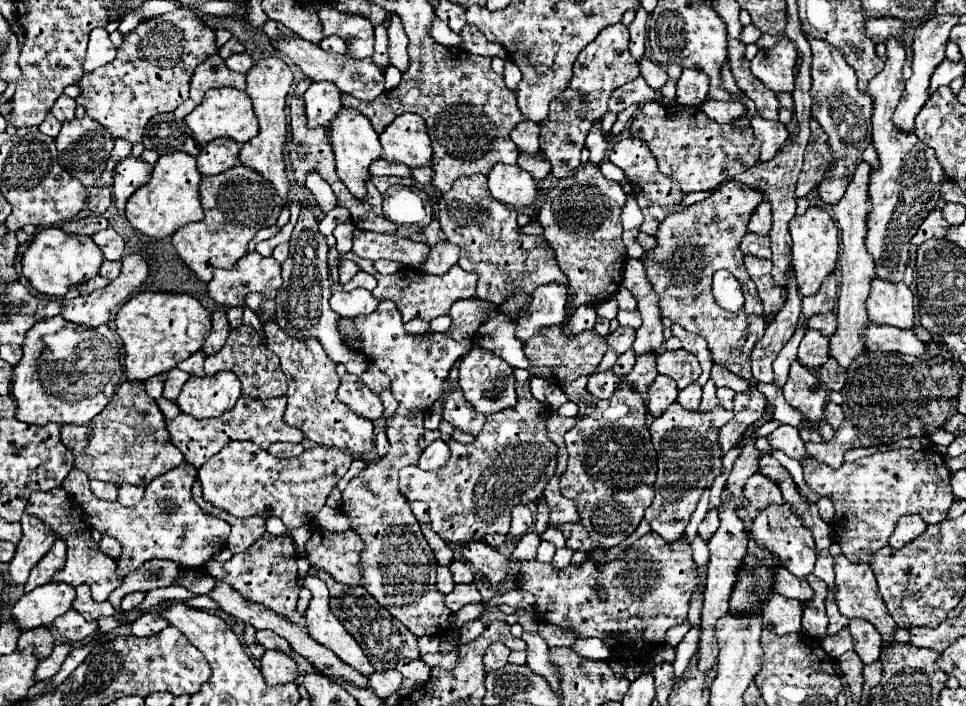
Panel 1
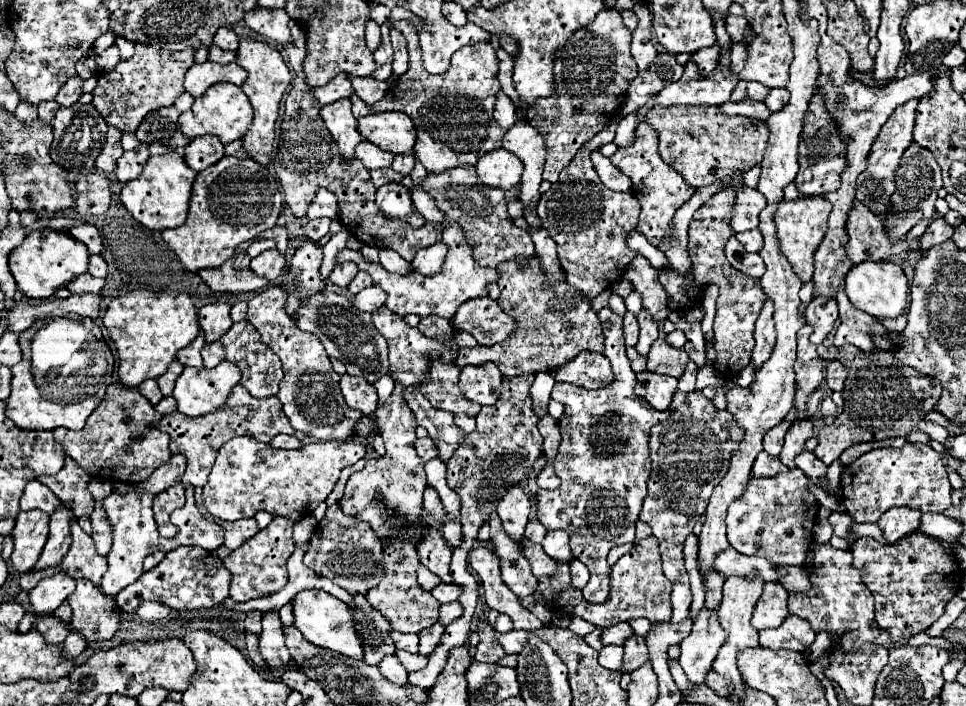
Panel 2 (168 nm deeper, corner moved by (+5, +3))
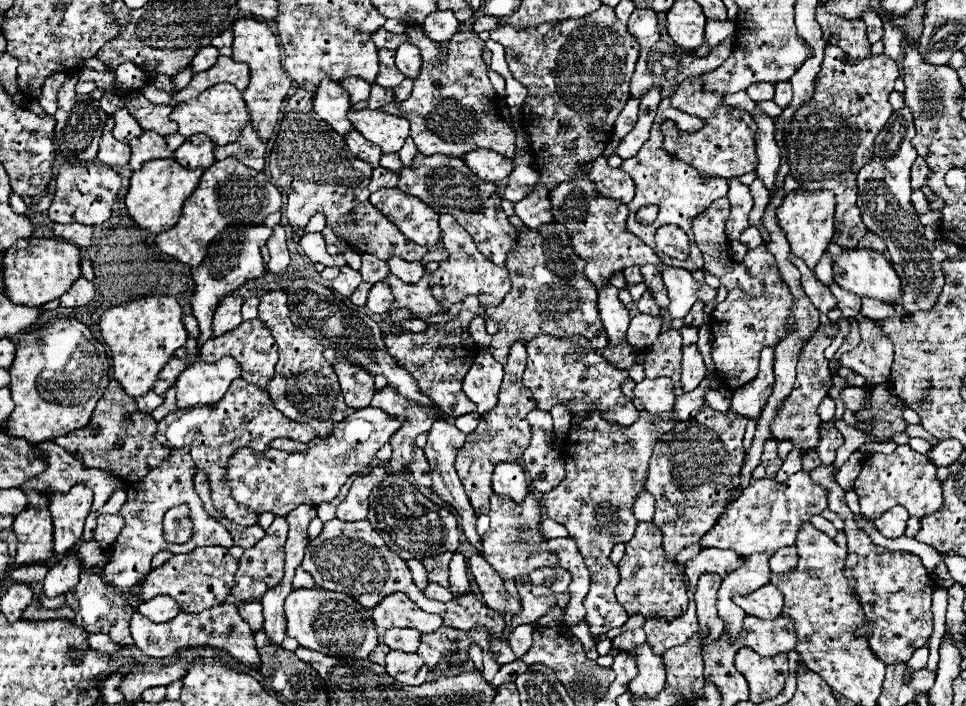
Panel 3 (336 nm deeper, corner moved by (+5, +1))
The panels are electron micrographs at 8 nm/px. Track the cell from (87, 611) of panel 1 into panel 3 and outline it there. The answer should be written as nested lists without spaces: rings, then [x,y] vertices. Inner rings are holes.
[[[83,570],[79,584],[65,596],[67,596],[67,606],[75,612],[75,620],[73,620],[75,626],[85,628],[89,634],[103,632],[121,646],[133,644],[133,638],[129,634],[129,620],[133,616],[133,606],[127,600],[127,596],[115,592],[115,588],[111,588],[107,582],[103,582],[103,578],[97,572]]]

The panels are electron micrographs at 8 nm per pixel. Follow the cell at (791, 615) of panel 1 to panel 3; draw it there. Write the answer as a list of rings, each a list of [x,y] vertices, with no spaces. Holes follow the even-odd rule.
[[[765,584],[763,588],[747,596],[735,596],[735,604],[741,606],[749,616],[761,620],[775,620],[781,616],[783,594],[773,584]]]

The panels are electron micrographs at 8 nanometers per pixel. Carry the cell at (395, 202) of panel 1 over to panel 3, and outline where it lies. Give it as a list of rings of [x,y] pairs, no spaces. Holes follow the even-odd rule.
[[[379,188],[377,192],[371,194],[371,204],[381,210],[409,240],[413,240],[415,244],[423,244],[423,246],[435,246],[439,236],[441,236],[441,228],[437,224],[437,212],[431,210],[427,204],[423,204],[419,198],[415,196],[407,196],[403,194],[399,188]]]

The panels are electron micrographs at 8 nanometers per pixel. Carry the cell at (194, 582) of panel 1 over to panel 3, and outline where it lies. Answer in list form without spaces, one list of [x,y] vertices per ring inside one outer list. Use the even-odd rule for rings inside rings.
[[[205,546],[195,548],[187,554],[173,554],[163,566],[151,570],[141,584],[141,594],[137,596],[139,602],[147,602],[155,596],[171,596],[183,612],[201,612],[223,604],[233,588],[233,574],[237,570],[237,560],[221,546]]]

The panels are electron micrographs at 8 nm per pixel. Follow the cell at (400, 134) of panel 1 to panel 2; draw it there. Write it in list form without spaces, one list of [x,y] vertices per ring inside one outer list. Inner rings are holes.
[[[403,112],[367,114],[357,120],[357,128],[365,140],[391,154],[407,154],[415,144],[415,126]]]

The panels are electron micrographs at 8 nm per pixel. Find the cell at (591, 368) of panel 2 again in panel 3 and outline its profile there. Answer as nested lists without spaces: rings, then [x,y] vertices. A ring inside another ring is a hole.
[[[537,336],[527,344],[527,368],[523,374],[523,384],[533,392],[537,408],[541,410],[551,410],[555,404],[567,404],[575,414],[597,408],[607,420],[629,426],[639,418],[639,412],[621,392],[625,378],[627,372],[611,366],[583,336],[563,340],[553,336]]]

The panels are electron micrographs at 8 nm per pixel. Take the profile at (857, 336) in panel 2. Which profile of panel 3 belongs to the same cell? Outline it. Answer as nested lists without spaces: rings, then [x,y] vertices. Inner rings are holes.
[[[835,282],[829,288],[831,288],[831,292],[837,298],[837,306],[839,306],[843,318],[857,318],[861,314],[861,298],[859,296],[855,296],[855,294],[839,288]]]

